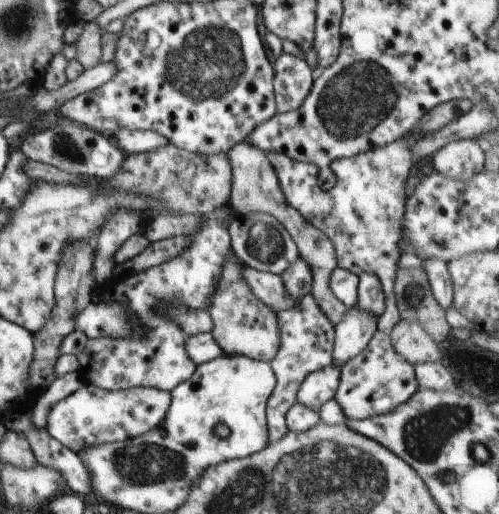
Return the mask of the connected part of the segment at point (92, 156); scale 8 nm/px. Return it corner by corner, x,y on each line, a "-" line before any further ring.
65,117
54,128
30,134
24,140
21,150
32,161
60,168
71,175
84,175
100,180
118,173
125,159
124,153
112,145
108,137

